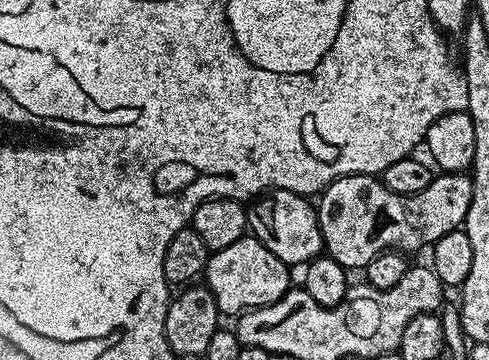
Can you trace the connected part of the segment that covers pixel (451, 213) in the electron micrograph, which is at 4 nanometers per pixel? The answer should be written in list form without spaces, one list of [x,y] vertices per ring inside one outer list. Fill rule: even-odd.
[[[459,172],[434,175],[426,188],[410,196],[395,194],[395,190],[381,183],[377,176],[344,176],[328,184],[315,204],[319,232],[323,234],[325,243],[324,251],[347,270],[363,270],[384,252],[410,254],[409,252],[417,252],[420,248],[428,249],[439,238],[443,238],[443,234],[458,231],[464,225],[465,215],[471,206],[472,193],[472,175]]]

